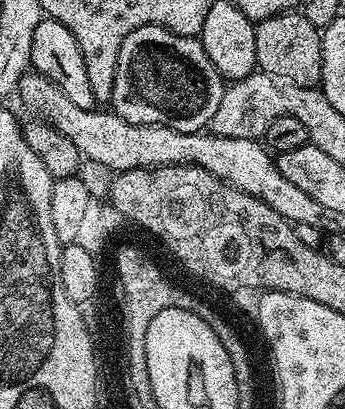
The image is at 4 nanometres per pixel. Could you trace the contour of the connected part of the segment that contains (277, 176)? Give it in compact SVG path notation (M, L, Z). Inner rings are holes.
M28 72L21 76L16 95L23 103L33 106L40 117L67 136L77 146L82 157L89 162L105 164L113 172L156 168L159 165L199 165L208 173L215 174L237 189L266 202L276 213L294 225L321 228L325 224L325 208L290 179L283 177L274 157L258 139L226 138L204 131L183 132L165 124L127 123L117 113L99 108L83 111L59 86L55 86L38 72Z

